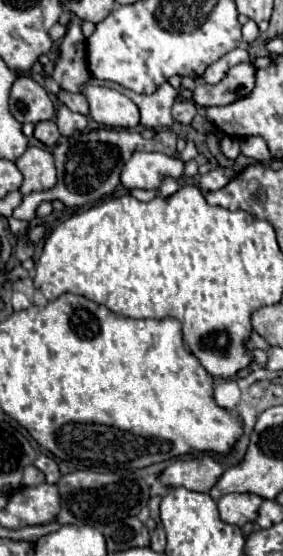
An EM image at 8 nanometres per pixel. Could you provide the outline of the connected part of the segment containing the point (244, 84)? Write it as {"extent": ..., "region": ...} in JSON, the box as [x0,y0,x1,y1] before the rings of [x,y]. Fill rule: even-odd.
{"extent":[192,63,256,107],"region":[[[248,63],[234,65],[226,77],[216,83],[198,83],[196,89],[192,91],[192,101],[200,107],[210,107],[210,105],[230,105],[246,95],[252,93],[256,85],[256,67]]]}

